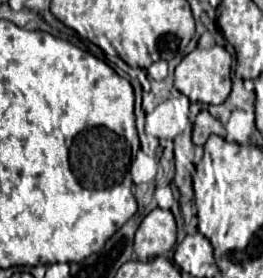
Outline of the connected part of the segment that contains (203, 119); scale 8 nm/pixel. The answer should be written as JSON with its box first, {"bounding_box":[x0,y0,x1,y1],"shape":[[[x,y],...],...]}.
{"bounding_box":[193,111,225,145],"shape":[[[199,111],[199,115],[195,117],[195,123],[193,123],[193,143],[195,145],[203,145],[207,141],[207,137],[215,133],[215,135],[225,135],[225,127],[209,115],[209,111]]]}

